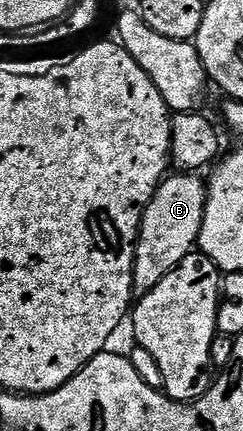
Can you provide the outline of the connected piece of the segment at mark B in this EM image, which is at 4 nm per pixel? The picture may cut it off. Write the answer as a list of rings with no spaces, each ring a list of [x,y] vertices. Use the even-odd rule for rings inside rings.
[[[183,171],[175,175],[177,177],[165,176],[156,189],[154,199],[150,199],[150,203],[144,209],[144,218],[140,224],[140,238],[136,240],[134,283],[132,284],[133,290],[140,295],[149,293],[154,287],[158,287],[158,283],[162,283],[162,279],[166,279],[166,275],[170,275],[170,271],[174,271],[178,263],[182,263],[182,259],[186,259],[193,253],[200,240],[202,219],[208,202],[208,187],[205,178],[196,173]]]

